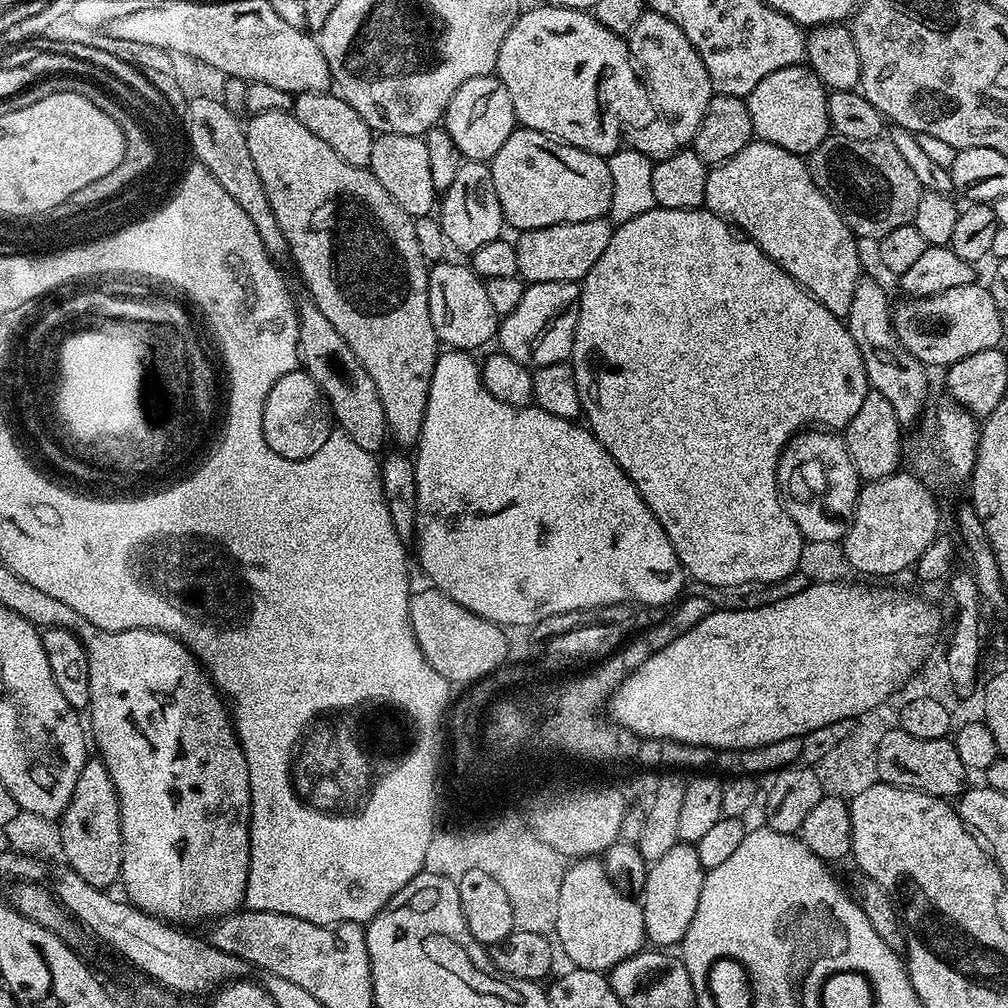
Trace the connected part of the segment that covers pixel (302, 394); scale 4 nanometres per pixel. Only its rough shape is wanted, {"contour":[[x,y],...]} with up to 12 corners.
{"contour":[[304,369],[263,404],[263,437],[290,460],[312,456],[334,419]]}

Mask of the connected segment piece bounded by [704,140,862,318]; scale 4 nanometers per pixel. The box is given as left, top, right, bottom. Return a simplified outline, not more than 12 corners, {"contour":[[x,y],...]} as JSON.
{"contour":[[765,140],[708,168],[704,208],[847,317],[858,244],[800,256],[800,216],[836,208]]}

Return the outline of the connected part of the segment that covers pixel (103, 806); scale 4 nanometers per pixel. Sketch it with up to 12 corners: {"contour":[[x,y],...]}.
{"contour":[[85,759],[58,825],[63,863],[111,889],[120,803],[103,760]]}

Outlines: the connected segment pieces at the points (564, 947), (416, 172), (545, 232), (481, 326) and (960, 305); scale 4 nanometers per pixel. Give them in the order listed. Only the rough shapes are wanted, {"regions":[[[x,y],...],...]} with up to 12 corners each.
{"regions":[[[599,859],[565,871],[554,936],[607,973],[645,947],[644,909]],[[373,139],[368,167],[410,217],[438,204],[423,139]],[[607,219],[520,232],[528,284],[580,282],[602,258]],[[467,263],[428,270],[441,345],[476,350],[498,332],[486,283]],[[981,283],[906,300],[900,345],[947,368],[997,347],[1002,313]]]}

